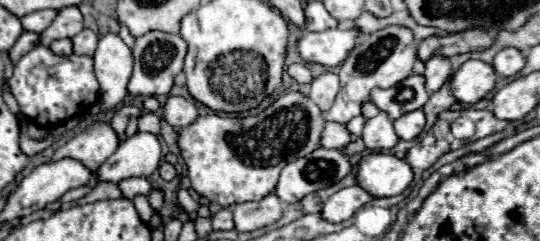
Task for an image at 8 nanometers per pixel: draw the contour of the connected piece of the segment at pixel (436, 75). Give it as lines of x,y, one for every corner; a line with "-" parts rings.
432,56
426,62
426,72
424,72
428,94
434,94
444,82
448,82
450,80
450,74
452,74
450,60
444,58
444,56

